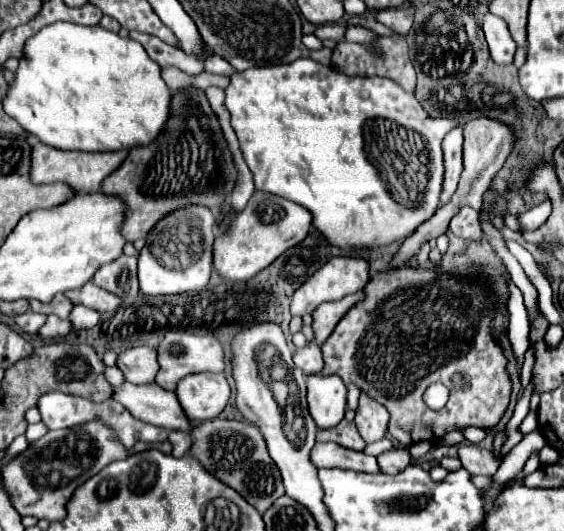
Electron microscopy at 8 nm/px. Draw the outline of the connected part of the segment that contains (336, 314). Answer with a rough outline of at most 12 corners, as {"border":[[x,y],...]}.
{"border":[[359,290],[313,314],[315,342],[323,344],[337,322],[365,298]]}

